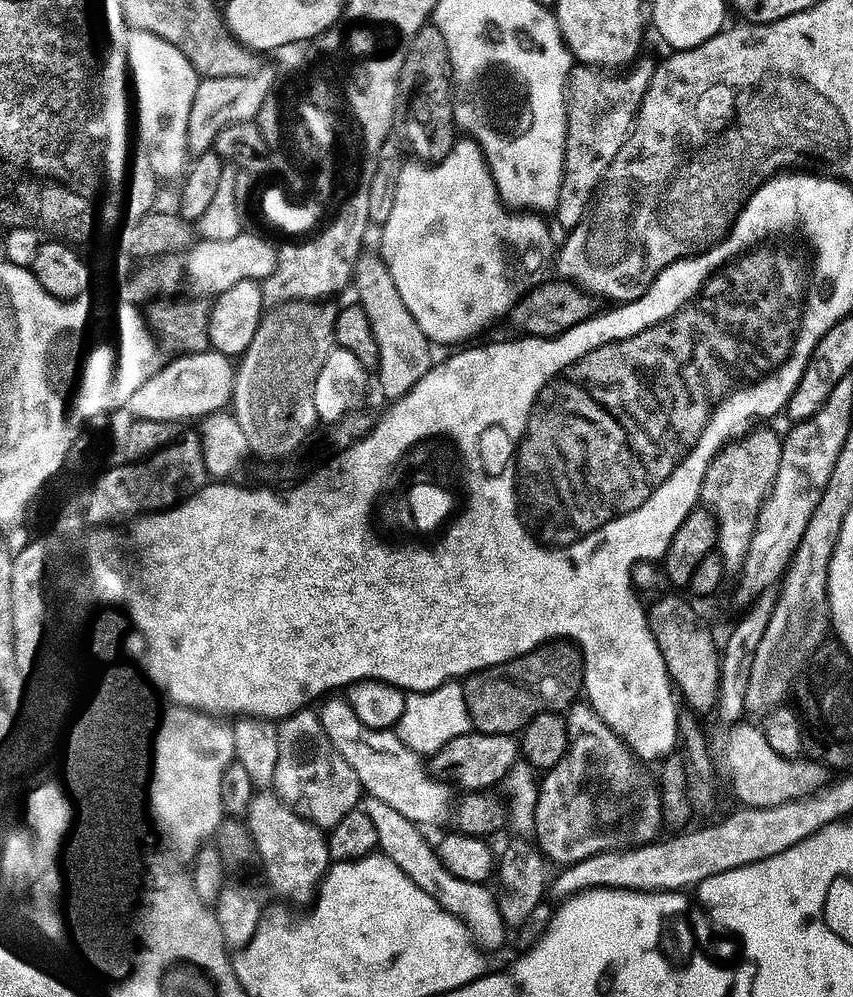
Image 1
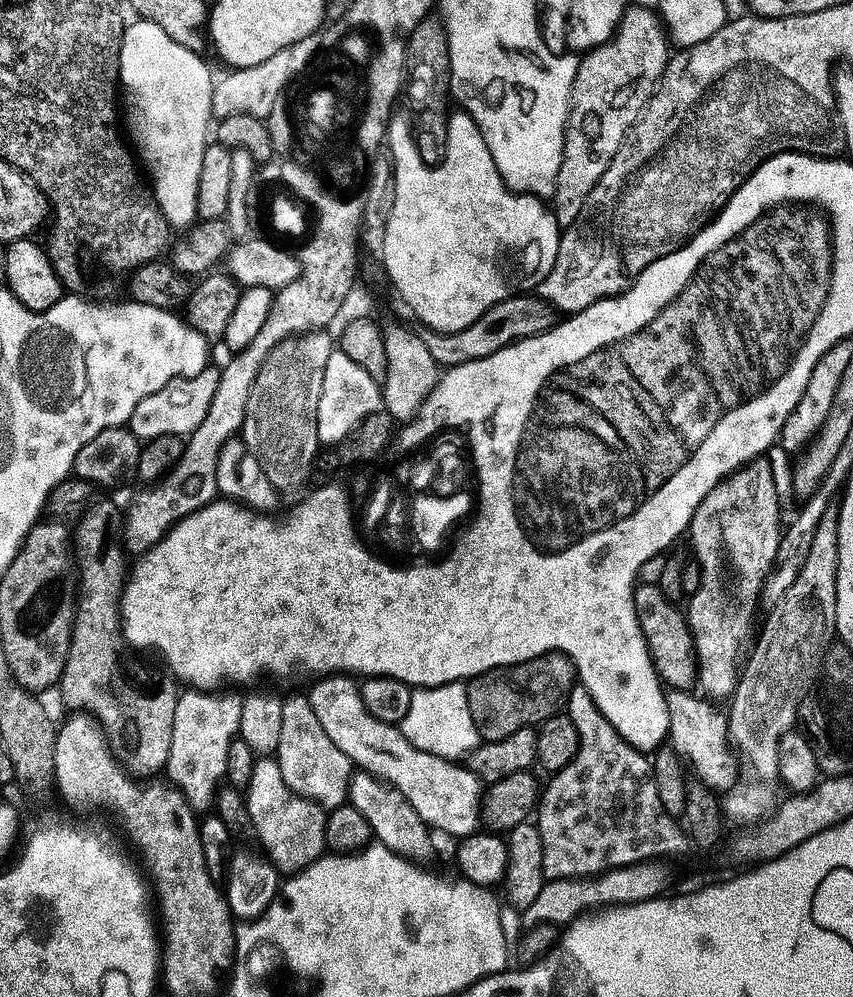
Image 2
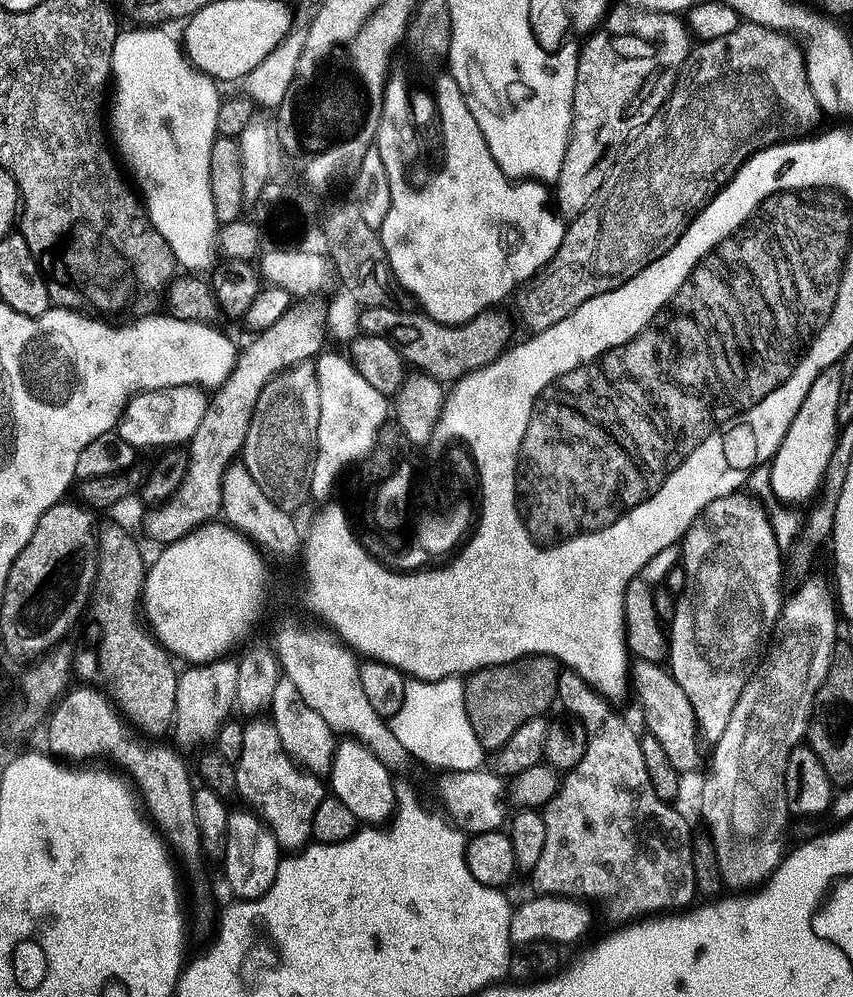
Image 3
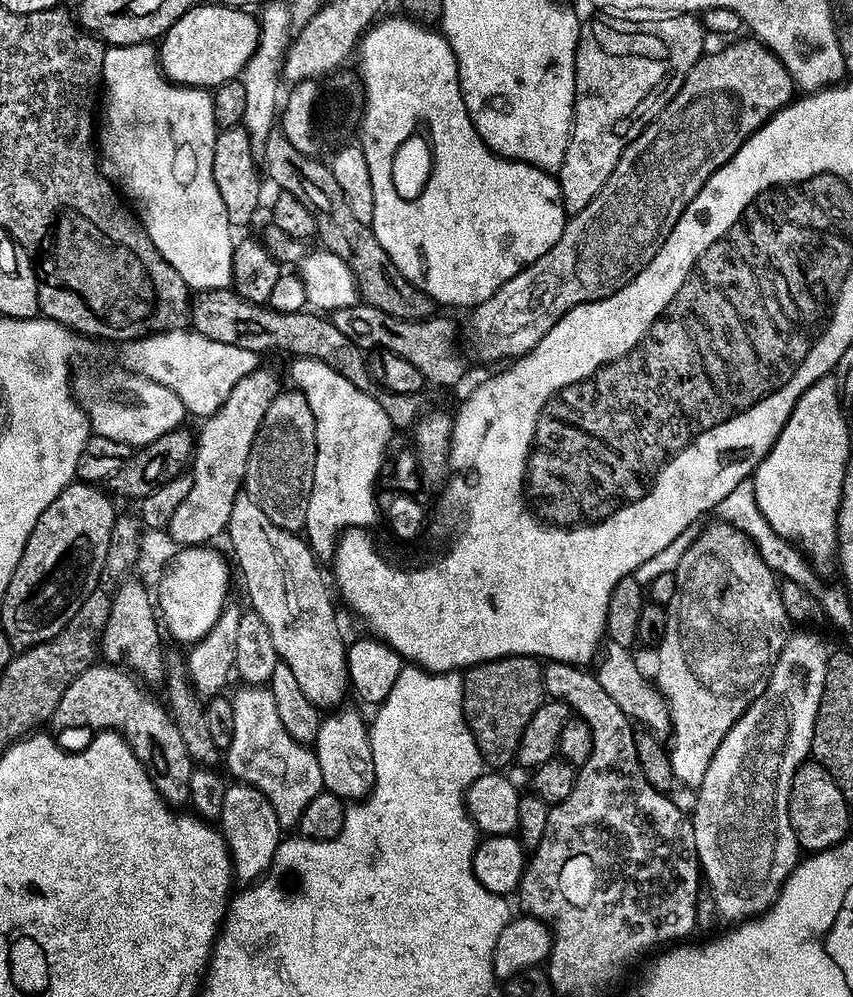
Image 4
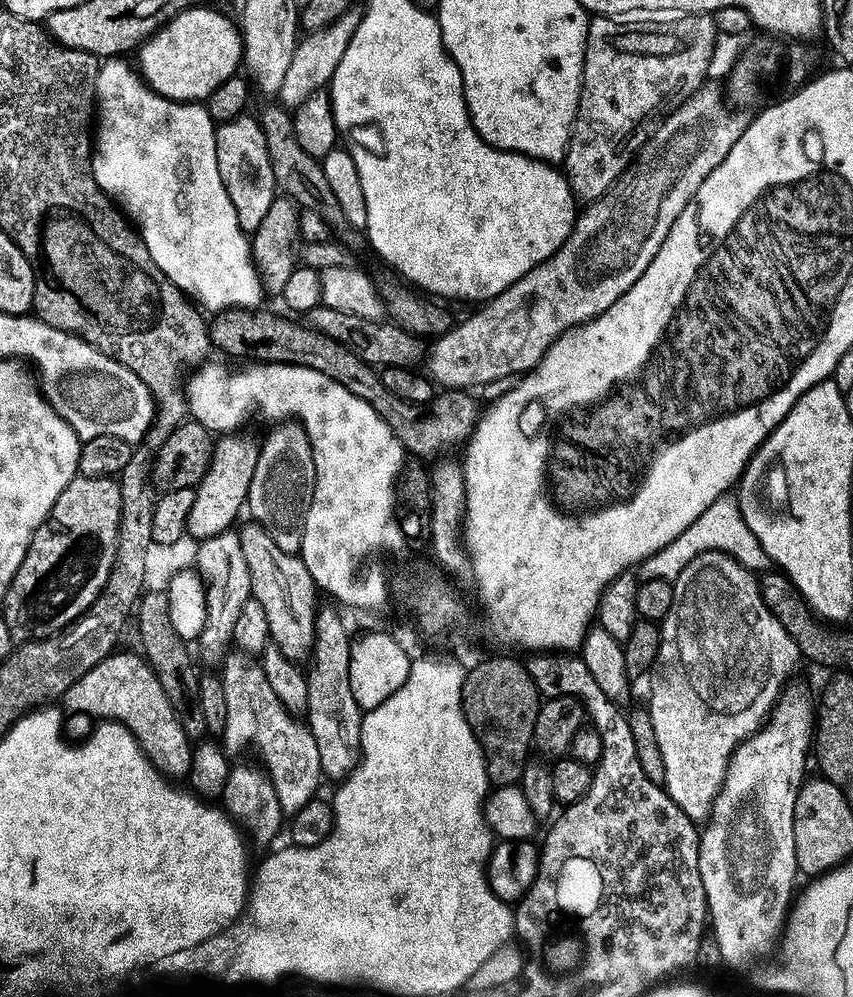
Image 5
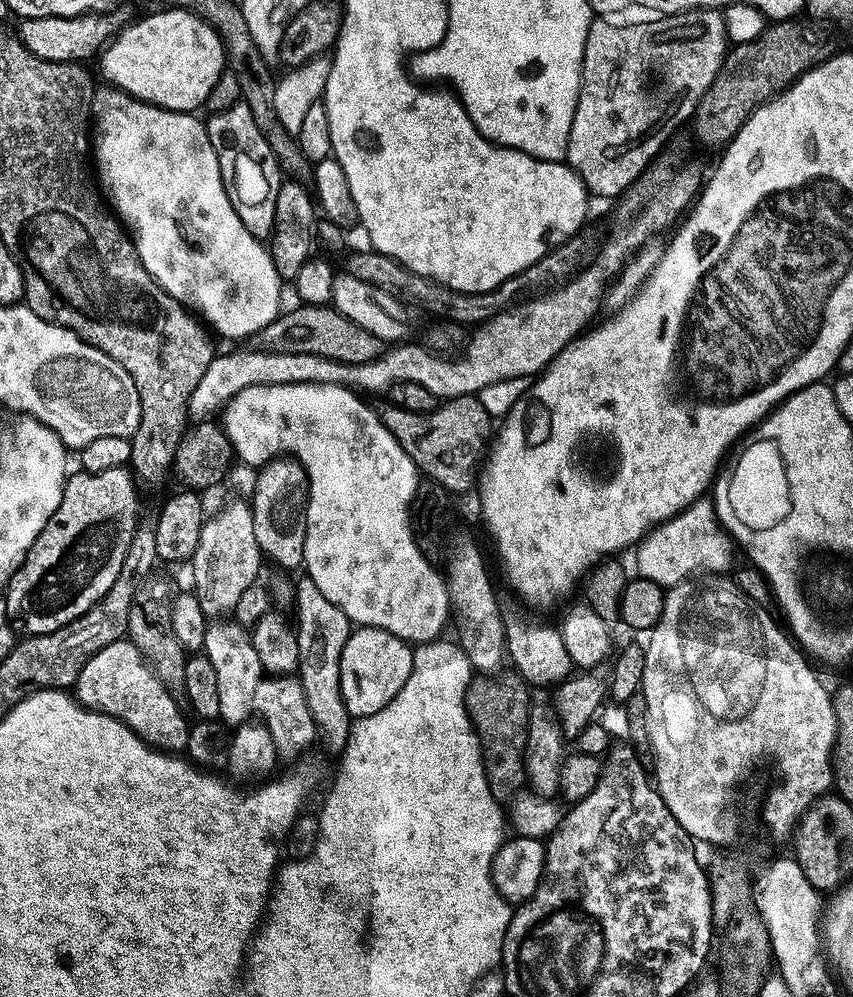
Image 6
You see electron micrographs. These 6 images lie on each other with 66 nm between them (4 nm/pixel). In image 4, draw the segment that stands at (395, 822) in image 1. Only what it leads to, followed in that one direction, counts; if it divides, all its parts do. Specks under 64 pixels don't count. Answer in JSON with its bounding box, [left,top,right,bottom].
[314,709,377,802]

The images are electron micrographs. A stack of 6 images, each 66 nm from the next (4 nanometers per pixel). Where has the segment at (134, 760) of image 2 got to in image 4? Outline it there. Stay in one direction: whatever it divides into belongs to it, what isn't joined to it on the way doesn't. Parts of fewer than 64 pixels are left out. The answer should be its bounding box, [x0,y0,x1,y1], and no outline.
[102,578,168,685]

